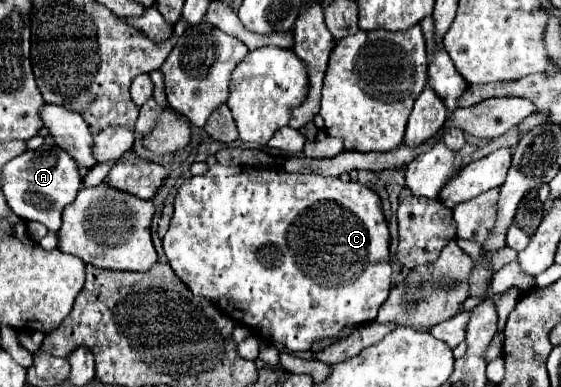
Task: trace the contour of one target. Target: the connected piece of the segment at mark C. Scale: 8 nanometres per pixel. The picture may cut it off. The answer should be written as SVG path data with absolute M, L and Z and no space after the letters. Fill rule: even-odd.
M214 163L214 165L210 165L208 173L190 177L178 187L178 193L174 197L174 215L172 215L166 235L162 239L162 245L164 245L164 253L168 257L170 267L184 281L184 285L188 285L188 289L194 295L208 297L226 317L234 319L240 325L250 327L260 339L276 343L276 345L288 349L290 353L308 351L314 339L334 337L350 323L374 321L380 305L388 299L388 293L390 293L390 273L392 273L390 249L388 249L390 233L388 233L388 225L384 221L380 197L372 189L368 189L356 181L344 183L338 177L302 175L302 173L292 175L292 173L286 173L282 167L258 167L258 165L234 167L234 165Z

